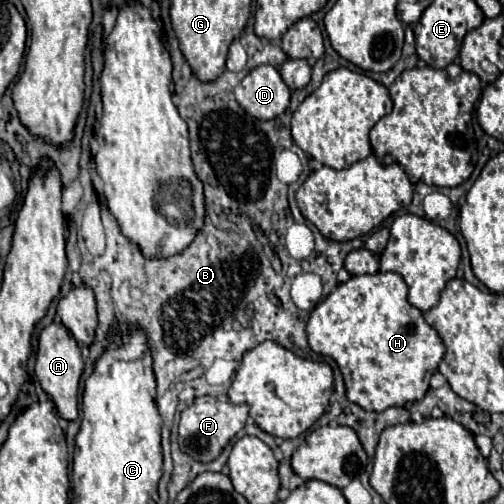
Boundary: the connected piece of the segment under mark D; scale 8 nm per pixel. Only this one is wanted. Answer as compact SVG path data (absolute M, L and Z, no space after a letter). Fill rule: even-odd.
M272 65L252 69L236 87L238 105L254 119L268 121L282 115L290 105L290 89Z

